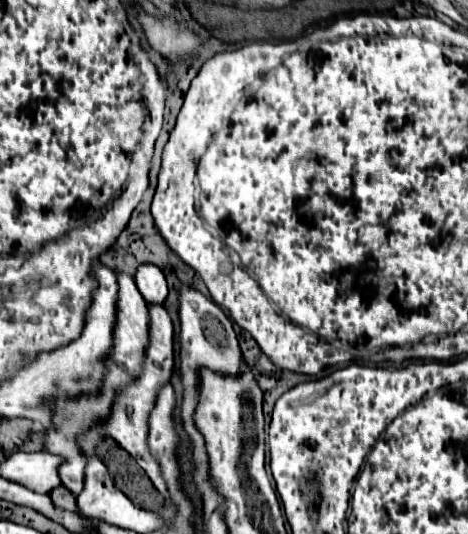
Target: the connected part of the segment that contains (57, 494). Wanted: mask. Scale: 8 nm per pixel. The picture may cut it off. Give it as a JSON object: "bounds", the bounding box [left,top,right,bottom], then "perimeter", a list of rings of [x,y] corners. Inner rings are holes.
{"bounds":[49,485,83,515],"perimeter":[[[63,485],[55,487],[53,491],[49,491],[49,497],[51,497],[51,501],[53,501],[53,505],[55,505],[55,507],[61,507],[61,509],[65,509],[65,511],[69,511],[69,513],[83,515],[83,513],[79,511],[79,507],[77,507],[75,495],[73,495],[67,487],[63,487]]]}

